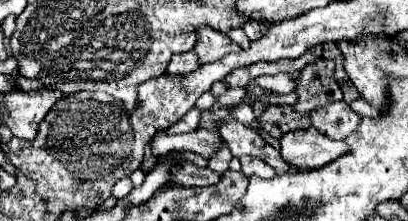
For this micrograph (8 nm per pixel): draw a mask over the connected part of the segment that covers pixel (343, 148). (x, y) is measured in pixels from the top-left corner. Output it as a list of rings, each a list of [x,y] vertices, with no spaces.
[[[308,127],[282,135],[280,153],[284,155],[284,161],[296,169],[318,169],[346,155],[348,145],[322,135],[314,127]]]

